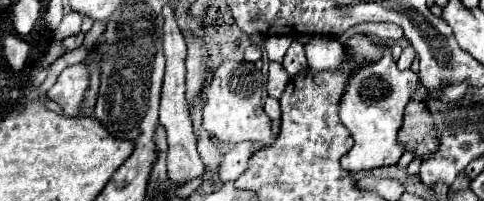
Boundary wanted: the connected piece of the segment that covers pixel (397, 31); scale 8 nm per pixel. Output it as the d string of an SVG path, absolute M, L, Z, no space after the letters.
M363 23L363 25L357 25L353 29L349 29L349 33L337 37L339 41L343 39L349 39L349 35L355 35L355 33L367 33L367 35L373 35L373 37L379 37L383 41L397 41L403 37L403 29L393 25L393 23Z

